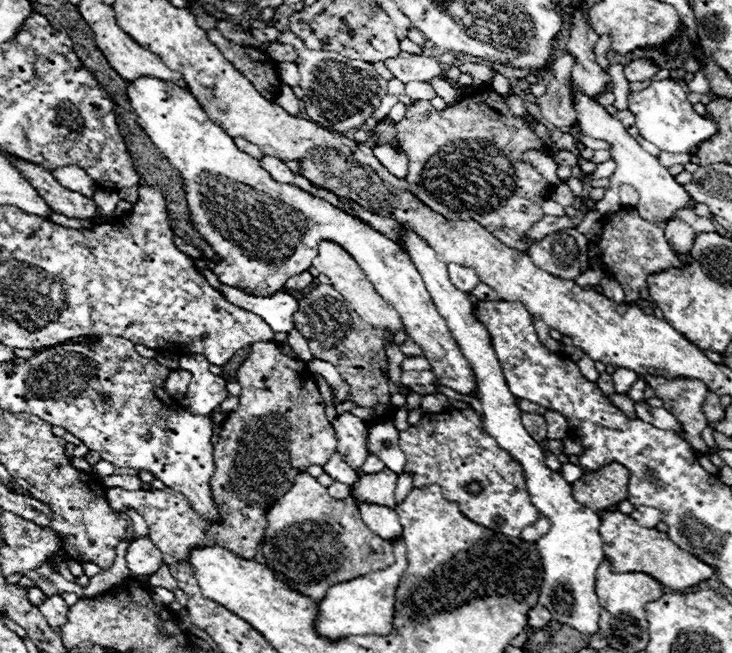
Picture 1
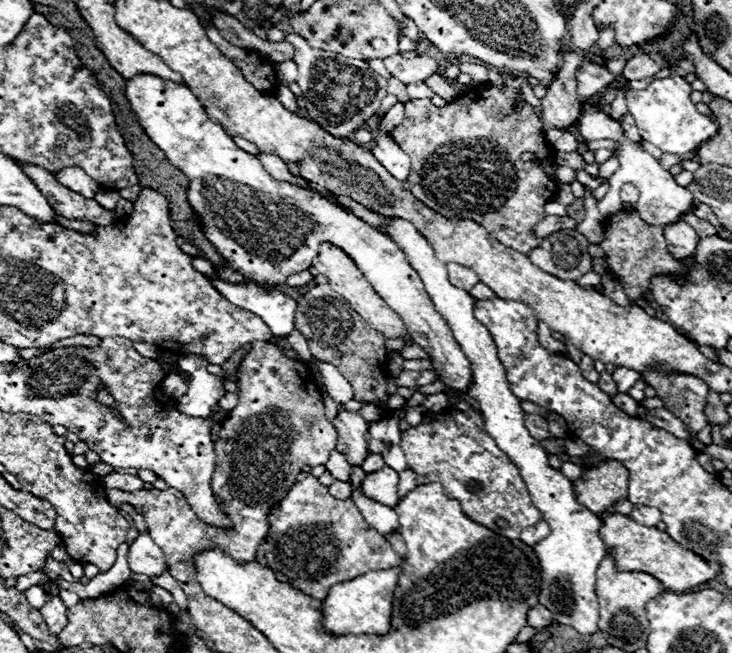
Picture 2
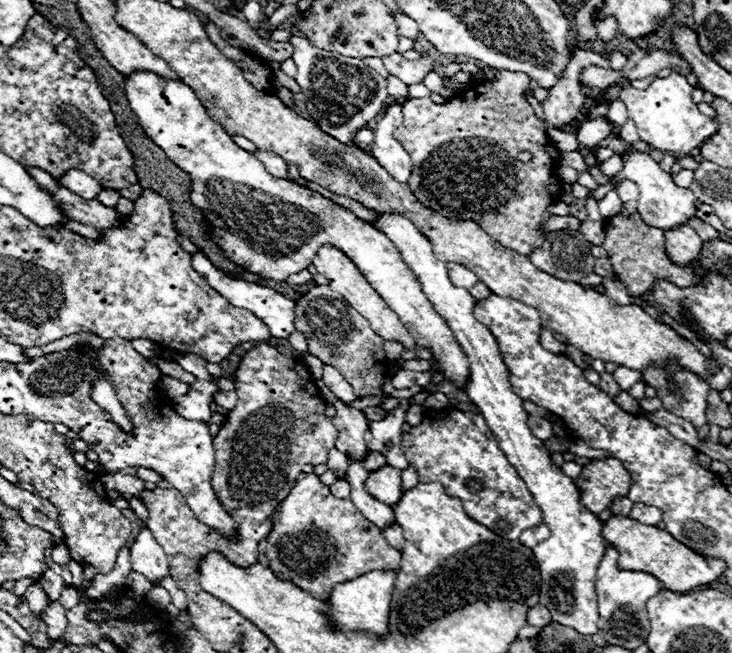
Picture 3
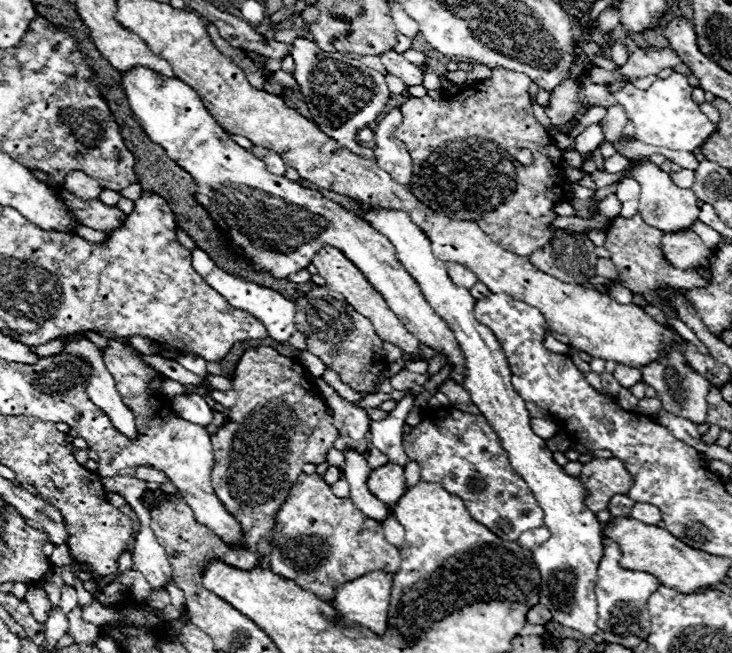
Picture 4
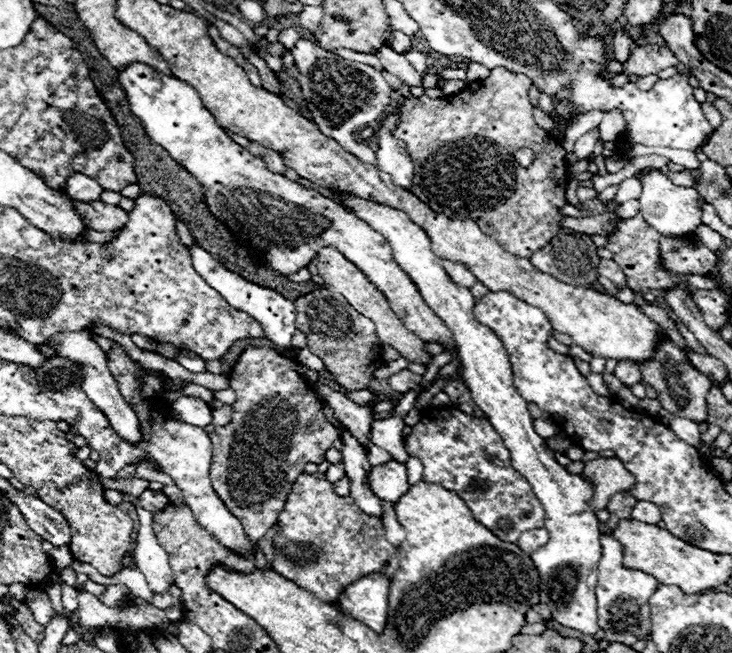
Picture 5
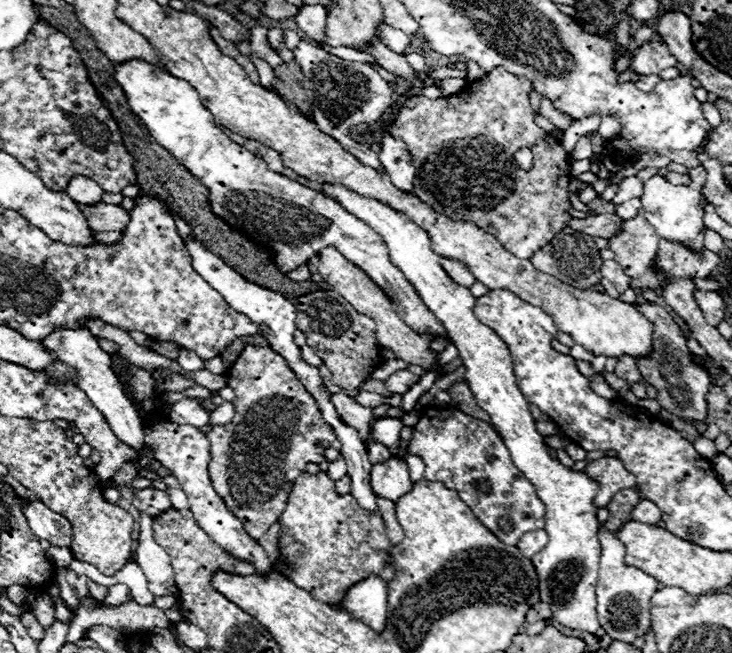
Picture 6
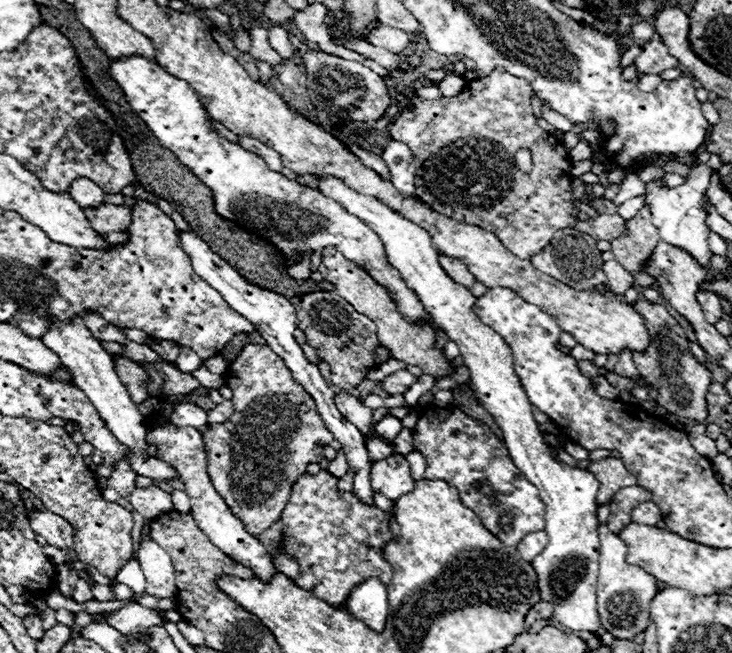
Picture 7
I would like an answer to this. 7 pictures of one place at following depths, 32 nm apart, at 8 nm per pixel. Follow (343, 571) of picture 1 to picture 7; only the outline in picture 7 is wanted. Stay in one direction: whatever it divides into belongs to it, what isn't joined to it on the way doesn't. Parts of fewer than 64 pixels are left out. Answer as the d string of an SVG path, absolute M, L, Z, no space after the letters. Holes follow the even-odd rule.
M322 470L314 476L302 474L294 482L290 500L280 516L284 548L290 556L296 558L296 562L300 566L300 574L298 574L298 578L294 578L296 586L312 592L316 598L320 598L332 606L340 606L346 600L346 596L350 594L350 590L356 584L360 584L362 580L376 576L384 584L390 584L390 580L394 576L392 566L386 562L386 558L382 554L384 546L390 542L388 520L386 520L384 512L378 508L366 508L364 504L358 502L358 498L352 492L338 492L336 482L338 482L338 478L332 478L326 470Z

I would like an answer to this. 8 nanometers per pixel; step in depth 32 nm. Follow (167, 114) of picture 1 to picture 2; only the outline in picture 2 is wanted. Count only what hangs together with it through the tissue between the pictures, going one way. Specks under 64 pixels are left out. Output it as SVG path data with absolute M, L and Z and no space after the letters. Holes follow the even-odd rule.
M134 76L134 80L126 82L126 96L132 106L132 110L138 116L138 124L144 128L144 132L150 136L150 140L166 154L170 164L174 164L188 180L188 204L192 206L200 230L206 236L206 240L212 242L212 246L218 250L218 254L226 260L226 266L218 266L216 272L222 280L232 284L254 284L262 290L274 290L278 284L284 284L288 276L298 274L302 270L308 270L312 266L312 260L316 258L318 246L322 242L338 244L362 270L366 280L370 280L372 288L398 312L402 318L406 332L410 338L422 346L428 356L432 370L436 376L456 392L468 392L472 386L472 370L462 354L458 342L454 340L450 328L446 326L446 320L436 312L430 296L424 290L424 284L416 270L406 260L406 254L382 232L374 230L360 218L356 218L352 212L346 212L340 206L330 204L316 192L306 192L304 188L298 188L294 184L278 182L274 180L258 158L250 156L248 152L240 150L232 138L224 132L222 126L214 124L198 98L190 92L188 86L180 86L168 80L162 80L158 76Z

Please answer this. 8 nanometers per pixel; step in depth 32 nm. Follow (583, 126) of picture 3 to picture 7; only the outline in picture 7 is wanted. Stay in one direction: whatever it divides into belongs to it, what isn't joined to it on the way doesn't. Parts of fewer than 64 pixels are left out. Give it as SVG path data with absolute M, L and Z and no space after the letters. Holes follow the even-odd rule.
M580 138L578 144L570 150L570 160L580 162L580 160L586 160L586 158L592 158L592 146L590 146L588 140Z

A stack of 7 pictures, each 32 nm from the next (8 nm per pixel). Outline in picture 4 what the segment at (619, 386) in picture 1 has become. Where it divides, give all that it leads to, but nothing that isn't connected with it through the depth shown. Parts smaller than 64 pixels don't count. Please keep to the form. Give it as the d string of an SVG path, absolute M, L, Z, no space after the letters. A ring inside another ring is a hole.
M616 366L614 378L620 382L622 388L632 388L636 382L642 382L642 374L636 368L626 368L626 366Z

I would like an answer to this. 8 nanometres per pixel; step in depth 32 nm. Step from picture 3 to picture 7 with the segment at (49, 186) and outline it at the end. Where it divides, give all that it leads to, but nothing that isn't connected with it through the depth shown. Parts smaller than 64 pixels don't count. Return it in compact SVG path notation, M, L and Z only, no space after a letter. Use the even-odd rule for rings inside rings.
M100 204L96 208L84 208L84 214L90 222L90 226L98 232L126 232L130 220L132 220L132 210L126 206L110 206L110 204Z

